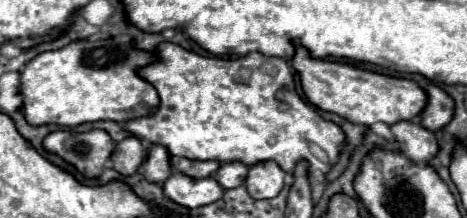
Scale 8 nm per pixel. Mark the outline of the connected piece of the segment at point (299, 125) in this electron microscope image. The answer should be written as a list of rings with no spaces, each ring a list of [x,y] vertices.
[[[164,42],[156,50],[158,60],[140,76],[160,94],[156,114],[126,122],[126,130],[142,140],[164,146],[172,156],[192,160],[242,162],[254,166],[274,160],[292,174],[296,164],[308,162],[308,172],[328,174],[338,162],[346,134],[334,122],[324,120],[298,92],[286,60],[260,52],[236,60],[210,58]]]

